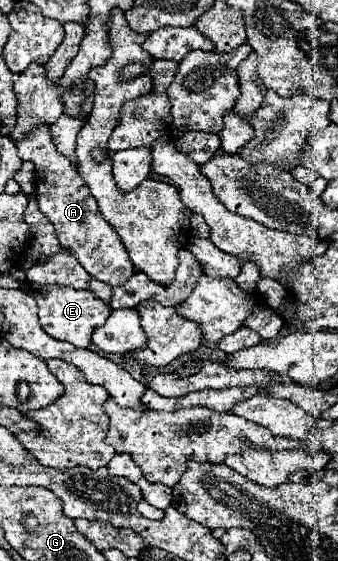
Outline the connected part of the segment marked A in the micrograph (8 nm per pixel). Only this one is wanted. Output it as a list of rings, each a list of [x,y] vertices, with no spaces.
[[[45,124],[37,126],[27,136],[27,140],[23,138],[17,144],[17,150],[21,160],[31,160],[35,164],[35,170],[39,176],[39,182],[37,182],[39,208],[55,226],[59,244],[67,248],[91,276],[111,286],[125,284],[133,274],[133,264],[127,256],[127,250],[123,248],[115,228],[111,228],[111,224],[107,224],[107,220],[103,220],[103,216],[99,214],[97,202],[93,200],[89,188],[85,186],[75,166],[55,150],[53,138],[49,134],[49,126]]]

